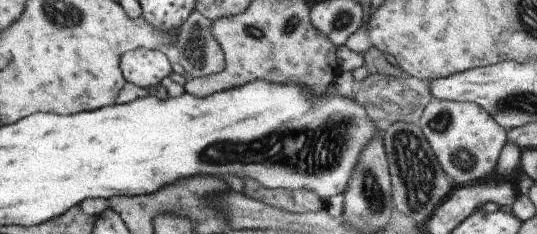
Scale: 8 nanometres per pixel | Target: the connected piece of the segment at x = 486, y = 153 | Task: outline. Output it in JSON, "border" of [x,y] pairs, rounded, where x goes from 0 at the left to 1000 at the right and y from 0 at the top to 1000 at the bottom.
{"border":[[[804,423],[777,526],[814,697],[844,795],[855,799],[914,752],[942,611],[942,560],[918,504],[877,436]]]}

